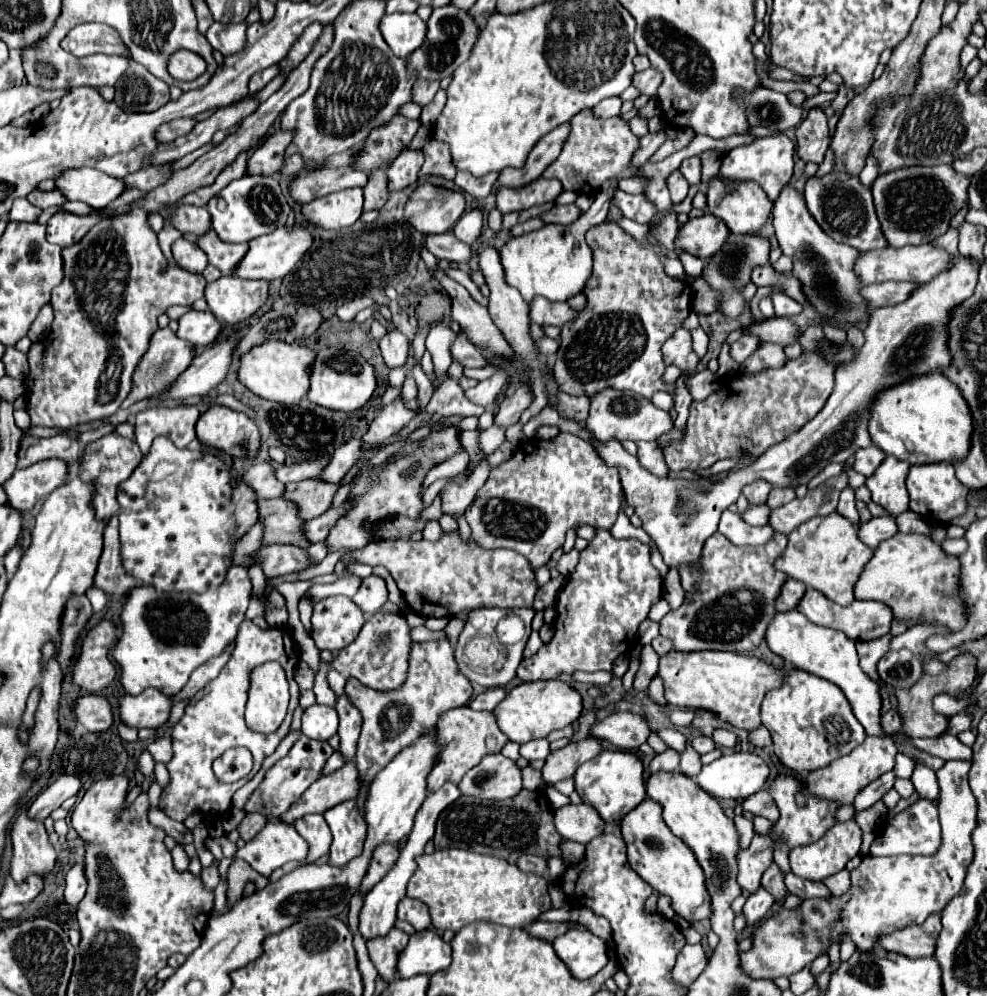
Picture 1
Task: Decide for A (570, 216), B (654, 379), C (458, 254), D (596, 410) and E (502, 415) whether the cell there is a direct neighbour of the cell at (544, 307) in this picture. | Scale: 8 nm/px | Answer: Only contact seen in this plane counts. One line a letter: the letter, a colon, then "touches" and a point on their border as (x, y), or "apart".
A: apart
B: touches (570, 321)
C: apart
D: apart
E: apart

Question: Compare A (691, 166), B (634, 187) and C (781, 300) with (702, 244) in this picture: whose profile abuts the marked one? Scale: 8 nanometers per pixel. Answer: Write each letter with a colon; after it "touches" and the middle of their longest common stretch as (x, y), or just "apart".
A: apart
B: apart
C: apart

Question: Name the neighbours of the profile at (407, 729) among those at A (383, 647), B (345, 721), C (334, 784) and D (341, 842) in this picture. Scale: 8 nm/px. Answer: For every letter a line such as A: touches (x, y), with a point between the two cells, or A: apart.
A: touches (389, 689)
B: touches (361, 722)
C: touches (359, 778)
D: touches (358, 806)

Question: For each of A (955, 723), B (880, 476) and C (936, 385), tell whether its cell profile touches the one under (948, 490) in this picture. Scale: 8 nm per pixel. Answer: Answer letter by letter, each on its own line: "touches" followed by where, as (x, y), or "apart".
A: apart
B: touches (907, 489)
C: touches (932, 463)

